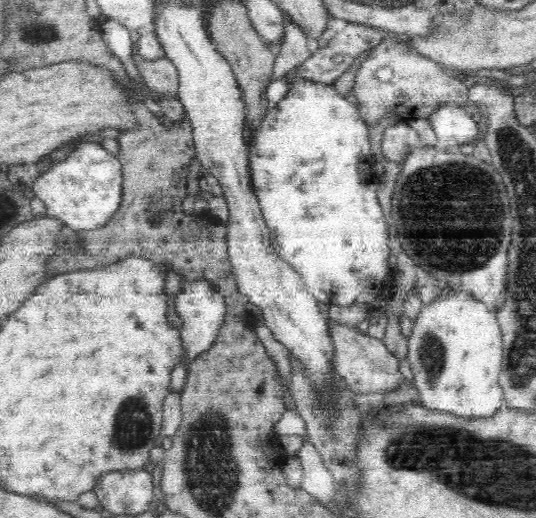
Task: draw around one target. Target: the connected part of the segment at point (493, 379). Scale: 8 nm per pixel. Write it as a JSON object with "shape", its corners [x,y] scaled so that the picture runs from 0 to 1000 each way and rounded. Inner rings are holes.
{"shape":[[[836,568],[806,591],[791,591],[787,606],[771,622],[767,651],[759,654],[759,695],[772,724],[769,737],[780,753],[784,786],[851,807],[888,811],[918,807],[938,788],[940,755],[931,745],[938,683],[937,647],[924,606],[896,583],[866,568]]]}

